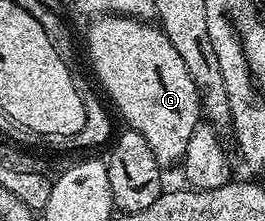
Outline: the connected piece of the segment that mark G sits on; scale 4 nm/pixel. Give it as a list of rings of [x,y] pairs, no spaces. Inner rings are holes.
[[[101,16],[92,24],[95,25],[87,32],[87,52],[103,83],[102,91],[111,95],[112,102],[127,119],[126,127],[149,142],[149,150],[153,150],[161,166],[178,165],[187,152],[196,126],[201,122],[199,92],[195,88],[195,80],[189,78],[189,70],[185,70],[181,54],[177,54],[173,42],[169,42],[162,28],[146,20],[134,20],[132,16]]]

